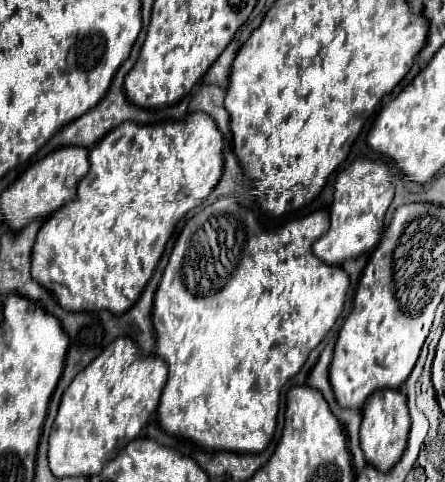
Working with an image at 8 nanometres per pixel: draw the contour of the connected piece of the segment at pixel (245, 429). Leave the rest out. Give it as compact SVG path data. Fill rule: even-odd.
M221 198L215 204L207 206L205 210L197 212L181 230L169 264L163 272L161 284L155 292L155 304L153 304L153 328L155 328L155 336L157 336L157 350L155 354L161 356L167 366L169 366L169 380L163 388L159 406L157 406L157 416L159 416L159 424L161 430L165 430L167 434L173 436L181 436L187 440L193 440L195 444L199 444L205 450L231 450L231 452L251 452L257 454L261 450L265 450L265 446L271 442L273 438L273 428L275 428L275 420L277 420L277 410L279 410L279 392L281 386L295 376L301 366L305 364L309 352L323 340L323 336L329 332L329 328L335 324L337 316L343 312L343 302L345 302L345 292L349 288L349 276L343 272L341 266L331 266L325 264L321 260L317 260L317 256L313 256L313 242L323 236L329 230L329 214L325 210L313 212L307 218L301 220L293 220L287 222L285 226L277 228L277 230L265 230L257 218L253 216L253 212L245 206L241 206L235 198Z

